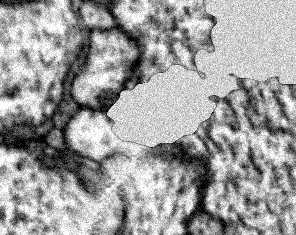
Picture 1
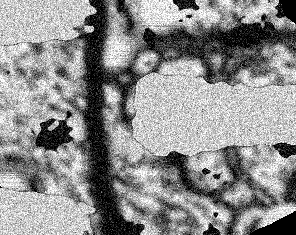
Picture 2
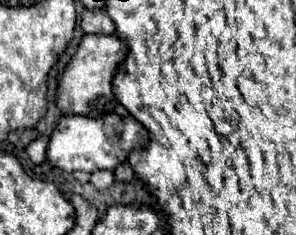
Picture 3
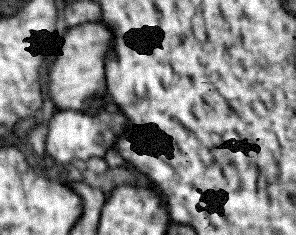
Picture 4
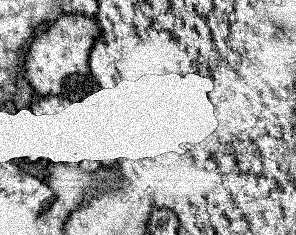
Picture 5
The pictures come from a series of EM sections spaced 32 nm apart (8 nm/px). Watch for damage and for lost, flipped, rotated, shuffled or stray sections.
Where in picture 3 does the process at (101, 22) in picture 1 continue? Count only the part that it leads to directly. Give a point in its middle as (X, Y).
(94, 22)

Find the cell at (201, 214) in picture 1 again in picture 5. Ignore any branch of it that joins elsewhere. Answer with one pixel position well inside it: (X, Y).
(163, 226)

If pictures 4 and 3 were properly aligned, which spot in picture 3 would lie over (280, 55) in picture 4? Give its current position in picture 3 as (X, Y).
(292, 95)

